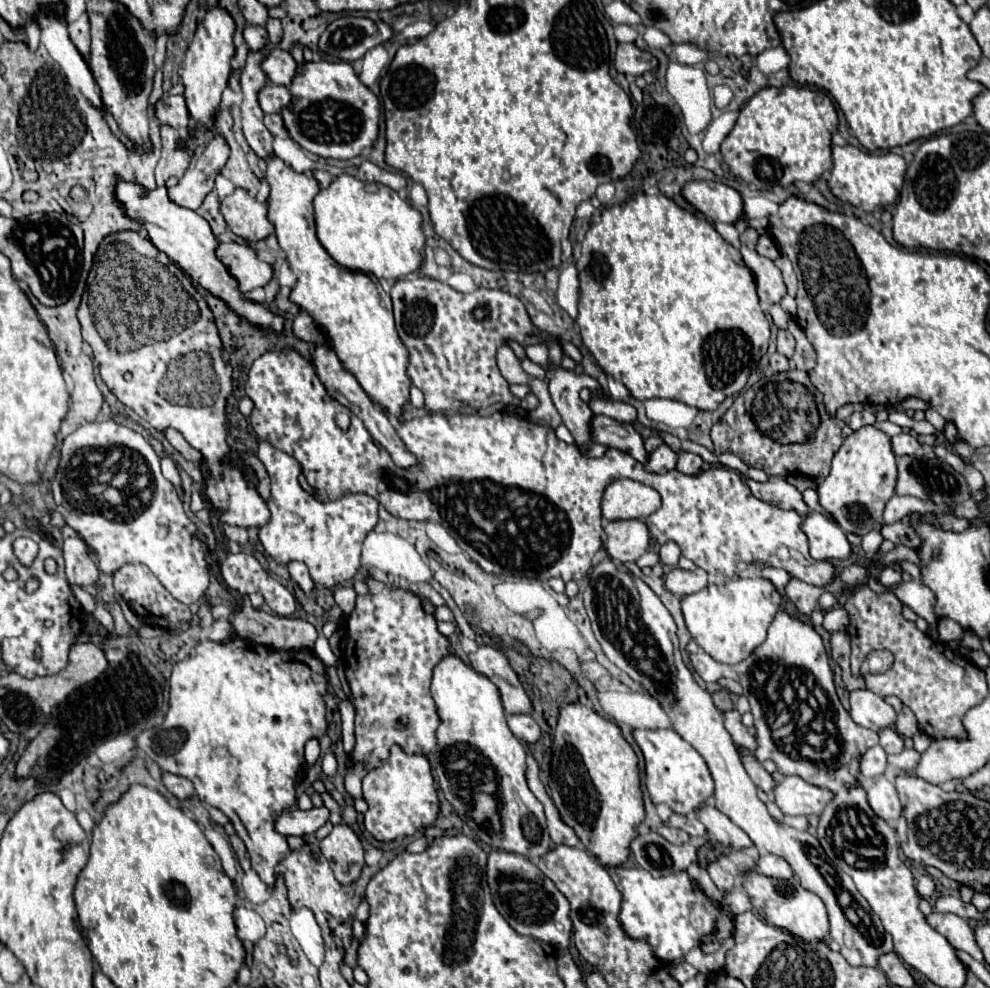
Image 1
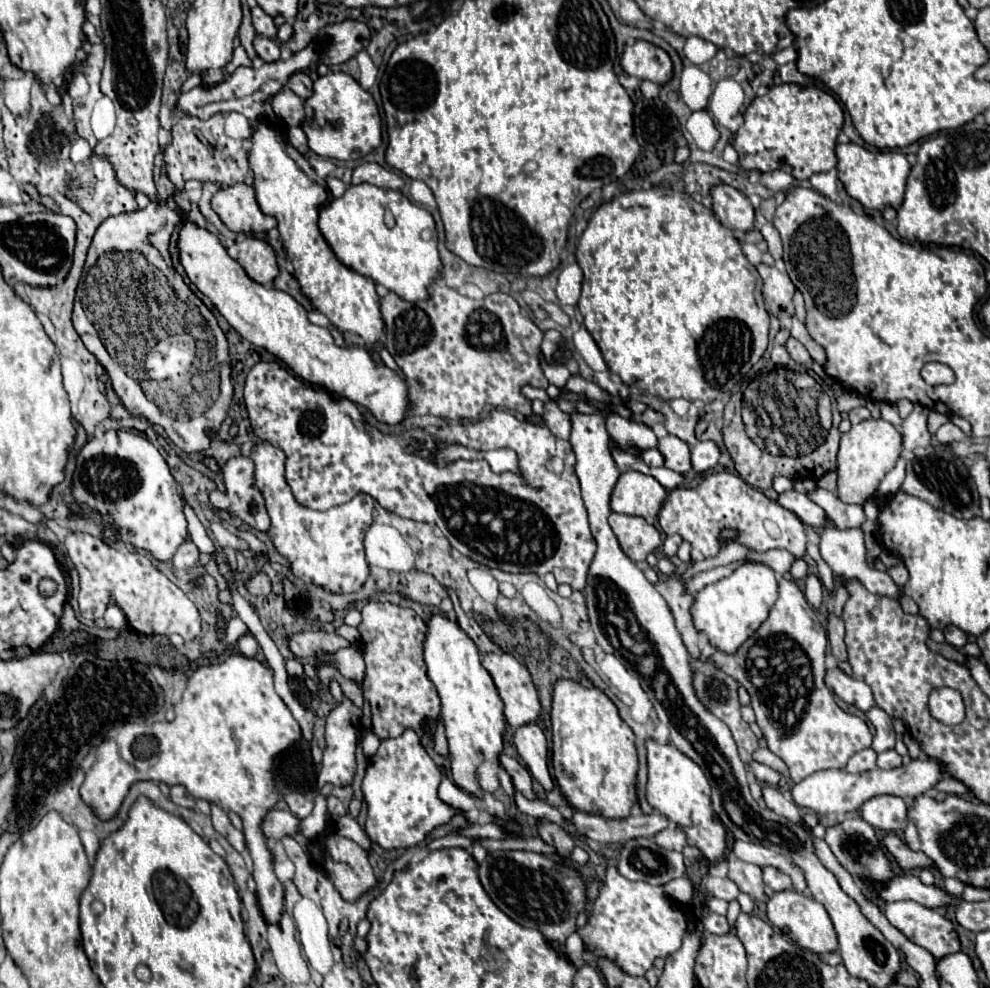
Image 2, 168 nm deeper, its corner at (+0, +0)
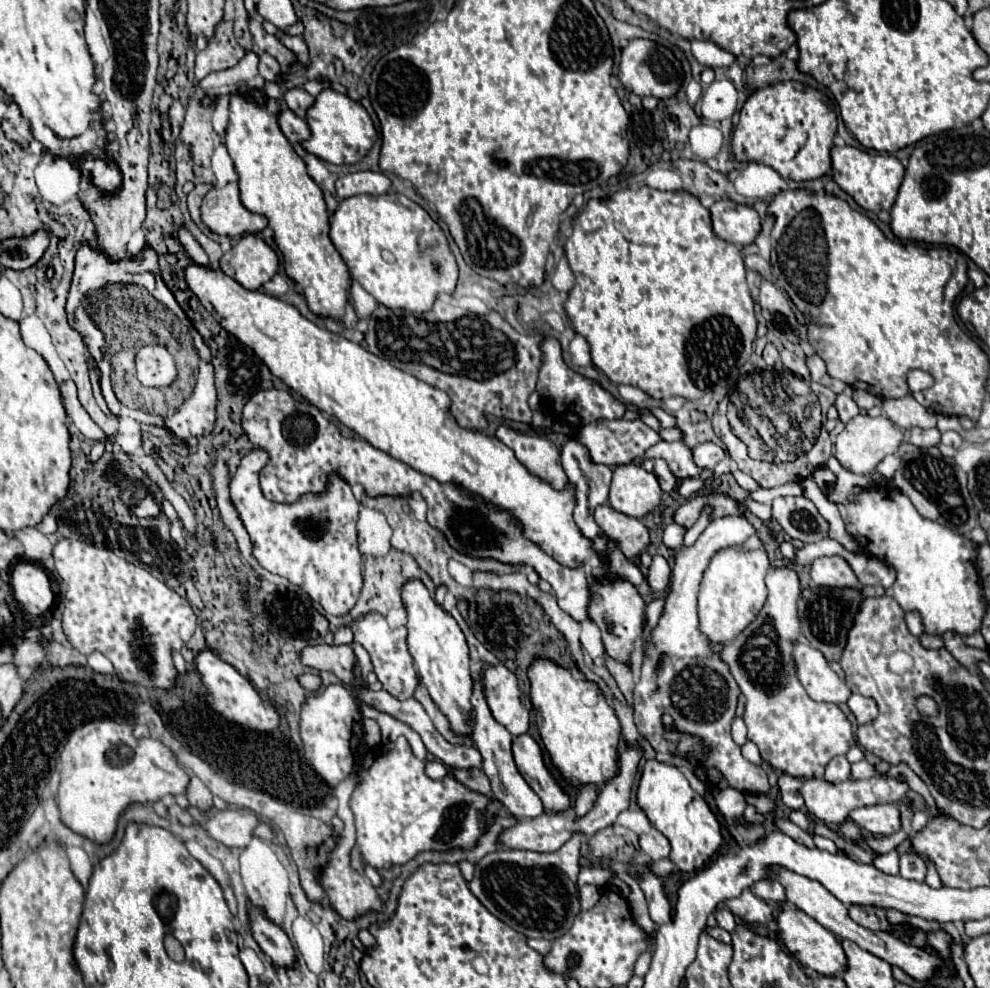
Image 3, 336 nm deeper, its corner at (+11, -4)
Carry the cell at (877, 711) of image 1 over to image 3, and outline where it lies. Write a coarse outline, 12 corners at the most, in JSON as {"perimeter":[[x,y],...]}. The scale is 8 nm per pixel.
{"perimeter":[[795,643],[797,675],[813,701],[845,703],[851,689],[807,643]]}

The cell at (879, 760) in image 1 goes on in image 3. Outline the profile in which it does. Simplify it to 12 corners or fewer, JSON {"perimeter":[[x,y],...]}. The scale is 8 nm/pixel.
{"perimeter":[[835,757],[825,771],[825,779],[841,783],[851,777],[847,757]]}

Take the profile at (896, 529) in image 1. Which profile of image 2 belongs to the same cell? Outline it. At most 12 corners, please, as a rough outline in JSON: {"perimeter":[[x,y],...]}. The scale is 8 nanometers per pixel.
{"perimeter":[[824,489],[810,497],[838,529],[864,523],[860,505],[844,503]]}

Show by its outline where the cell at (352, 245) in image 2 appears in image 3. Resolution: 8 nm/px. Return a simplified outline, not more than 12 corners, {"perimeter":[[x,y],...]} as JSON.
{"perimeter":[[353,195],[329,237],[381,305],[453,293],[441,227],[405,195]]}

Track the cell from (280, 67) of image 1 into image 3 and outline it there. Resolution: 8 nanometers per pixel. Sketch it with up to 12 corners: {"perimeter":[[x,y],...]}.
{"perimeter":[[301,87],[289,89],[285,105],[299,117],[311,107],[313,97]]}

